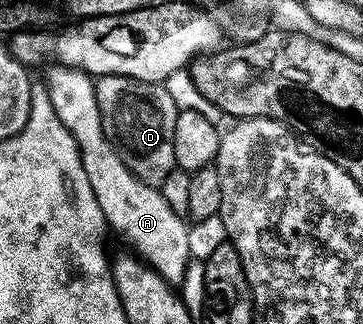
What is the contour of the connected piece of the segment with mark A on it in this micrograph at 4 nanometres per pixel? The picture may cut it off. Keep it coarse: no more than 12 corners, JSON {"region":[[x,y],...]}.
{"region":[[53,63],[48,93],[108,228],[167,284],[190,226],[101,130],[94,78]]}

